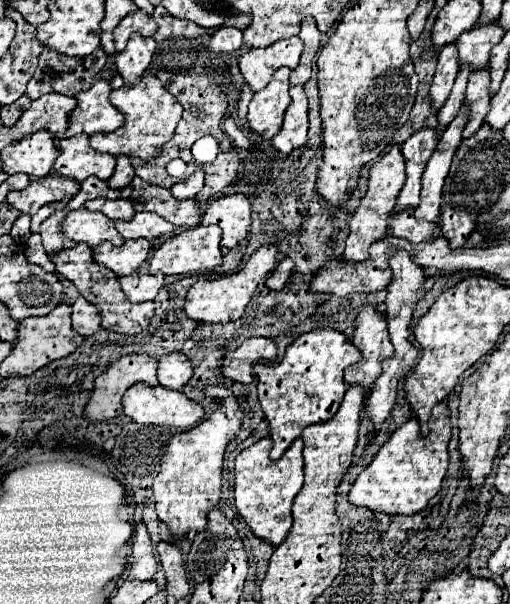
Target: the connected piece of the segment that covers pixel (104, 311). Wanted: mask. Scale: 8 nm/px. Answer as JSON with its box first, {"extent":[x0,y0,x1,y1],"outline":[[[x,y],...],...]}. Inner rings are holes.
{"extent":[50,243,154,335],"outline":[[[79,243],[72,249],[56,251],[54,255],[50,255],[50,261],[56,265],[56,273],[60,273],[64,279],[72,281],[76,285],[76,289],[80,291],[80,295],[98,307],[104,329],[124,333],[124,335],[138,335],[148,327],[148,323],[154,315],[154,301],[130,303],[128,297],[124,295],[124,291],[120,289],[120,283],[116,281],[114,271],[108,271],[106,267],[98,265],[92,259],[92,249],[88,245]]]}

